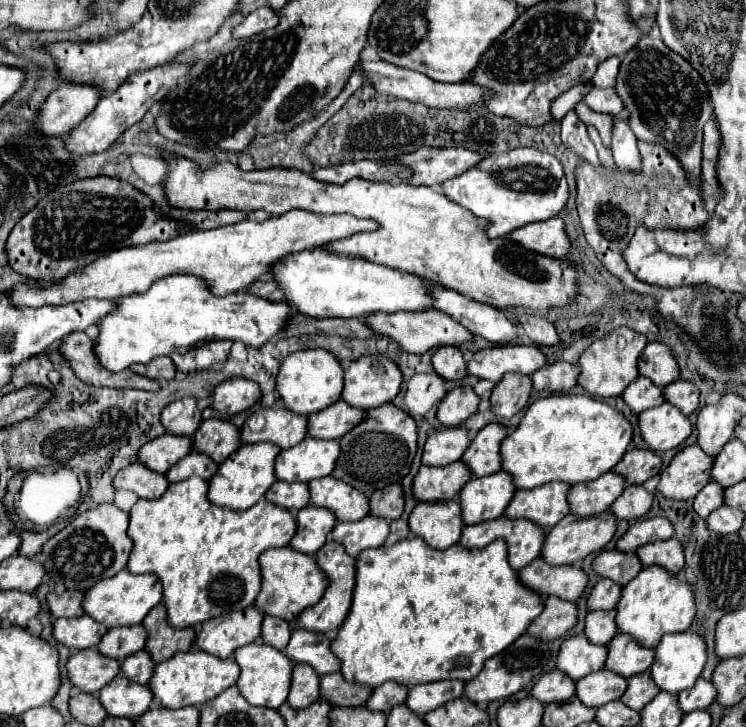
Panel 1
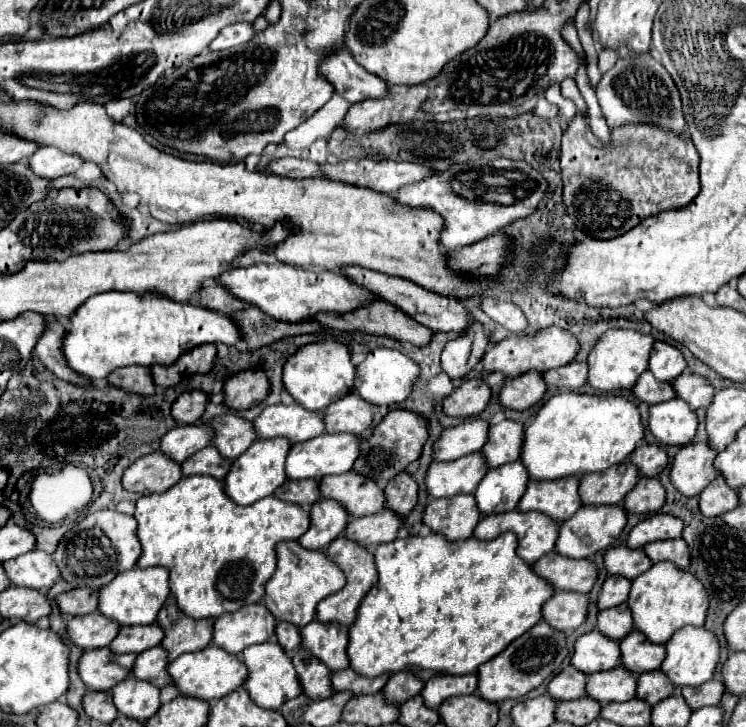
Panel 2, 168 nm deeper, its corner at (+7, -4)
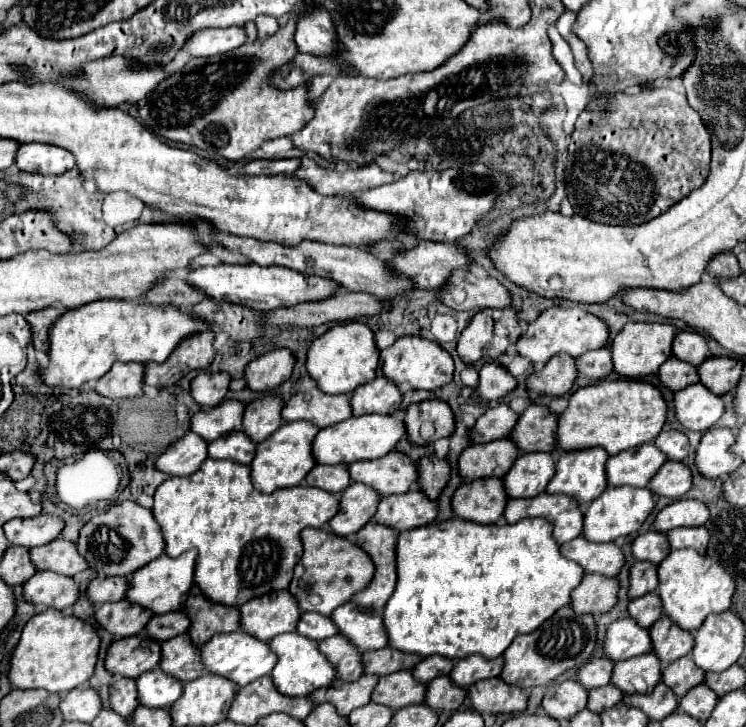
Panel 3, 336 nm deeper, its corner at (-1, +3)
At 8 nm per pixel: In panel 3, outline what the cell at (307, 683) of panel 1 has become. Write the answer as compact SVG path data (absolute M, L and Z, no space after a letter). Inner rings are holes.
M342 635L328 637L322 643L318 643L318 649L336 667L336 671L338 671L336 677L340 681L350 683L350 681L356 681L364 673L360 653L356 651L354 645L348 643L346 637L342 637Z

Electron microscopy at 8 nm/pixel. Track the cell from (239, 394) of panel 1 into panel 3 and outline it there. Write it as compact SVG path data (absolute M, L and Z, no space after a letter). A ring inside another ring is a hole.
M274 349L248 363L244 371L246 387L252 393L272 393L290 377L292 367L292 353L288 349Z

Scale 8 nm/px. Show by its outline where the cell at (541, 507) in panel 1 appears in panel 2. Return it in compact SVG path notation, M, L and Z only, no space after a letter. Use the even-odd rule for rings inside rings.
M566 476L562 480L540 480L540 482L532 480L518 504L518 510L544 512L550 518L564 522L582 506L578 486L580 486L578 476Z

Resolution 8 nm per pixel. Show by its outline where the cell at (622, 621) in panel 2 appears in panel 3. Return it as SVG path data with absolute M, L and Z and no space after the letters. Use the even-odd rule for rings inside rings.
M646 593L638 599L632 599L628 603L628 615L644 629L648 629L654 621L658 621L662 617L662 607L660 607L660 599L658 593Z

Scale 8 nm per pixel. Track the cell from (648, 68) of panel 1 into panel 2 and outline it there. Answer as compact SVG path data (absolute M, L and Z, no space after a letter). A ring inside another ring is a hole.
M652 54L618 58L614 68L608 70L602 76L602 80L596 84L596 94L610 128L618 128L622 124L652 122L666 130L686 132L678 88L672 82L670 74L662 68L662 64Z

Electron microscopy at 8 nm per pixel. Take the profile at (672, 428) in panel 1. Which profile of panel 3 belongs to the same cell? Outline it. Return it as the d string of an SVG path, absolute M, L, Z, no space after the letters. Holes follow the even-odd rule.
M694 383L674 393L674 417L690 431L708 431L724 413L718 395L708 391L702 383Z

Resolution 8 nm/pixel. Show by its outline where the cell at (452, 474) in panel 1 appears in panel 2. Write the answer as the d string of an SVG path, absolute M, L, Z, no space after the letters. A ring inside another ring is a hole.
M474 452L452 462L432 462L426 474L426 490L434 498L474 494L486 472L488 464L482 452Z

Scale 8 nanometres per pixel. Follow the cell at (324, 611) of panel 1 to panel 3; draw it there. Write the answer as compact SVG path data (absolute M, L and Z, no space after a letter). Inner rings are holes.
M366 523L356 533L356 545L368 553L376 571L366 589L354 593L350 603L370 611L382 611L396 587L396 531L378 523Z

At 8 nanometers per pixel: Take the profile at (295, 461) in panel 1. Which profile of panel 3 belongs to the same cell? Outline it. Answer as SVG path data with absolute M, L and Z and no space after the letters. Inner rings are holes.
M364 415L364 417L350 417L346 421L340 421L332 427L322 429L314 443L312 443L312 455L316 463L322 465L350 465L356 461L366 459L378 459L390 453L396 443L404 437L404 425L402 421L396 421L388 415Z

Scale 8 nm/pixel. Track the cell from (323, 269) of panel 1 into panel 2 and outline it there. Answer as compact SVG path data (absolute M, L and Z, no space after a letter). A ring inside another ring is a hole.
M282 262L276 264L254 264L248 268L234 268L216 278L216 282L226 288L238 300L244 300L274 320L282 322L302 322L312 320L318 312L350 312L370 300L374 296L366 290L350 282L344 274L338 272L308 272L302 268L294 268Z

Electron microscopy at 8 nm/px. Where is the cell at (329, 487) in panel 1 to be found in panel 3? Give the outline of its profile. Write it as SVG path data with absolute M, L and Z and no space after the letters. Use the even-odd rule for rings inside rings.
M388 453L380 459L352 463L348 473L352 481L372 487L380 497L406 493L416 483L416 463L402 453Z

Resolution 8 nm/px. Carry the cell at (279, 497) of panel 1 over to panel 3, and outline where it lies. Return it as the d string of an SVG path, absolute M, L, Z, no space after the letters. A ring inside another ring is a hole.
M316 465L304 479L304 485L318 487L328 493L342 493L350 485L350 475L344 465Z

